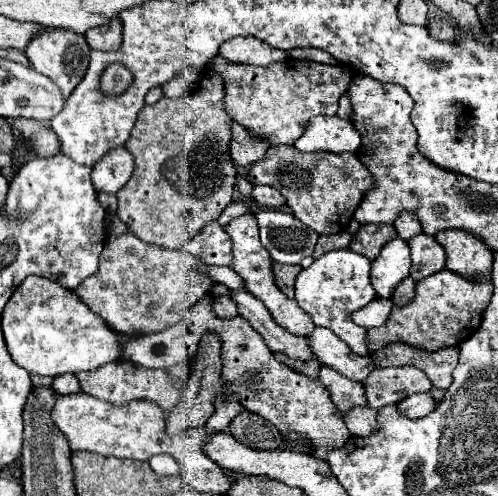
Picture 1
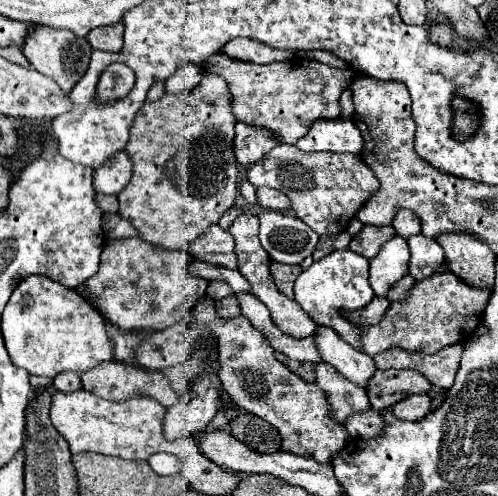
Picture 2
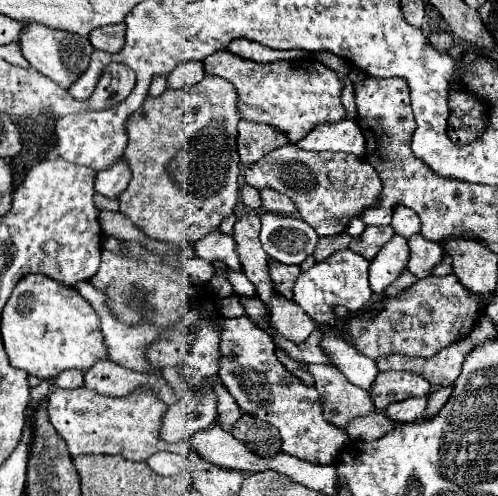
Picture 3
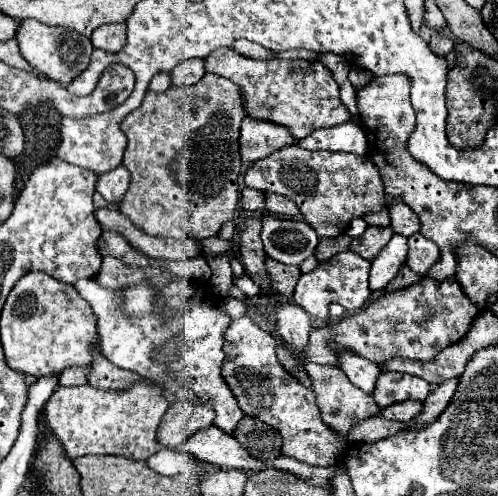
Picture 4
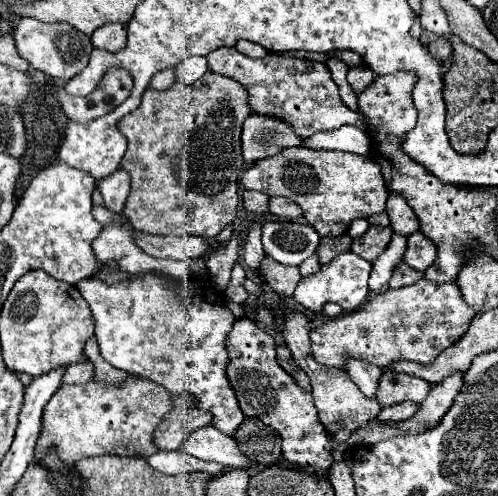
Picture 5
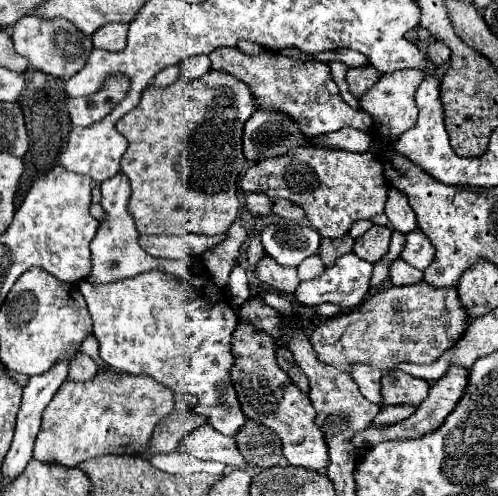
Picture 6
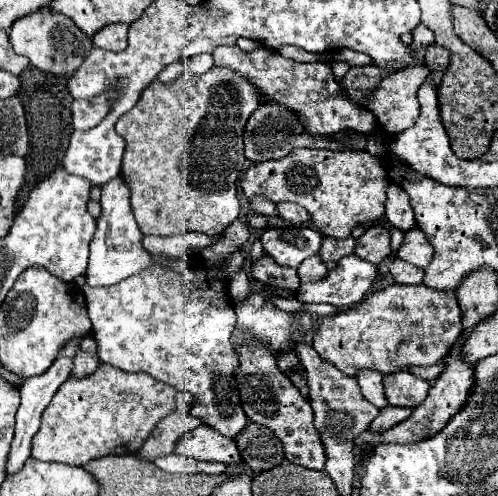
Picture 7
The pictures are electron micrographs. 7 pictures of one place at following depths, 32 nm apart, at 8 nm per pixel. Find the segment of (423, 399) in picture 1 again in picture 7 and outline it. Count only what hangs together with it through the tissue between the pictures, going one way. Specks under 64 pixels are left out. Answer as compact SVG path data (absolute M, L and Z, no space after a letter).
M388 406L388 408L382 408L380 414L372 420L370 424L370 430L388 430L392 426L396 426L398 422L406 420L408 416L412 414L412 408L402 408L402 406Z

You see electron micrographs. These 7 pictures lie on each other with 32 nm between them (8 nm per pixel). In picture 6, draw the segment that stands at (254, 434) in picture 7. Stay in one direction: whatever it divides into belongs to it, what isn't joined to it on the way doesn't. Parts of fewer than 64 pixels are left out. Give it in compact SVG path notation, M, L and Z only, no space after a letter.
M246 420L244 426L236 432L234 440L250 468L260 470L286 462L282 454L282 442L276 432L256 420Z

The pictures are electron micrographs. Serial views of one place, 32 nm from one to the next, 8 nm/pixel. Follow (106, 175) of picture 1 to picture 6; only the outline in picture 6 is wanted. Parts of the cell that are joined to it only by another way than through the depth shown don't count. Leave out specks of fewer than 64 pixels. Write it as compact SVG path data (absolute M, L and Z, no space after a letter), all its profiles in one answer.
M118 172L116 176L104 180L100 184L102 190L102 206L108 214L108 220L104 220L100 224L100 230L96 234L96 238L90 244L92 250L92 272L88 276L88 282L96 284L108 284L108 282L116 282L116 280L124 280L124 278L132 278L136 274L148 272L148 270L162 270L174 276L184 278L188 272L192 270L204 270L204 264L200 262L184 262L184 260L164 260L164 258L154 258L150 254L146 254L140 246L138 246L138 232L134 226L134 220L128 214L128 196L130 196L130 182L128 176L124 176L124 172Z

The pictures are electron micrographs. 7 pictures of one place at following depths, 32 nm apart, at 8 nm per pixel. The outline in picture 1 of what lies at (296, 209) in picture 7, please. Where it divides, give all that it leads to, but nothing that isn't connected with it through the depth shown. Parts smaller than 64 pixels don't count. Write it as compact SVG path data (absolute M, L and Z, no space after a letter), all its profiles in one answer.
M254 186L252 198L264 208L284 206L284 196L280 196L280 192L276 192L276 188L272 188L272 186Z

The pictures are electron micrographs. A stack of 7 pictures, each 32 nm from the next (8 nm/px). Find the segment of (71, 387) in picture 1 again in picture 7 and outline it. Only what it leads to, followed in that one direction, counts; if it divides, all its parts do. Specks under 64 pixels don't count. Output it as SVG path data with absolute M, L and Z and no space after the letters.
M78 352L72 360L72 372L70 376L76 376L76 378L86 378L90 374L96 372L98 368L98 358L94 354L86 354L86 352Z

